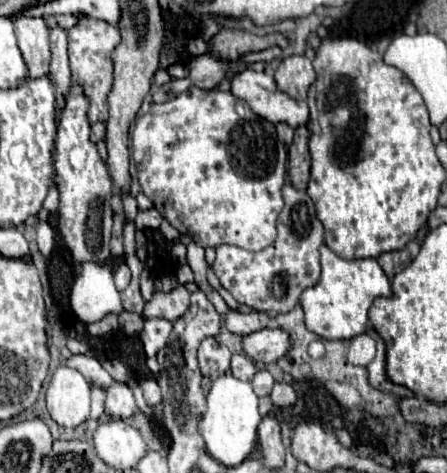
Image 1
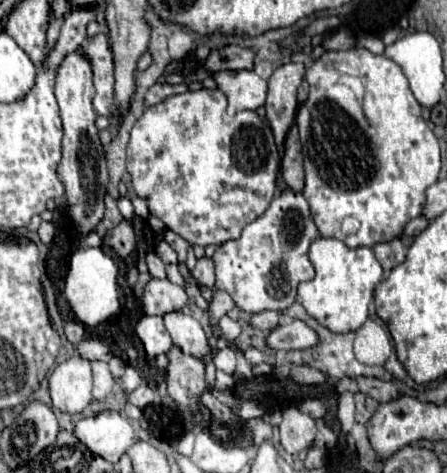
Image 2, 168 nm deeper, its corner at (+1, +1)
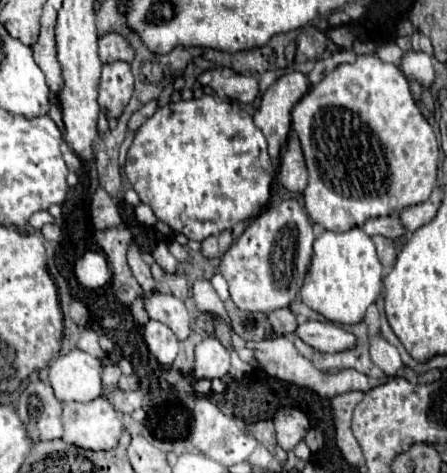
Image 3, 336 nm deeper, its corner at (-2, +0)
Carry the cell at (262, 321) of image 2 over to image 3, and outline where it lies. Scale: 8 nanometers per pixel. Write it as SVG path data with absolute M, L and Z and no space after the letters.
M288 307L268 313L268 321L270 321L276 335L290 335L290 333L294 333L294 329L298 325L294 313Z

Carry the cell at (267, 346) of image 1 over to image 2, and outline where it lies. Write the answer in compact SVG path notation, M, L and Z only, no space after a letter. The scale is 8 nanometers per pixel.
M293 320L289 324L277 326L269 336L267 344L273 350L295 350L295 348L313 348L319 344L319 336L303 320Z

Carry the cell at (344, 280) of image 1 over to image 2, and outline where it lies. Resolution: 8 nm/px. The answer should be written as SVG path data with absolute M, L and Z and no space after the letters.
M319 236L309 250L309 258L315 266L315 278L299 284L297 300L301 298L307 314L317 318L319 324L333 332L357 330L369 316L369 304L373 300L373 290L383 278L383 268L375 254L367 246L349 248L337 238Z

